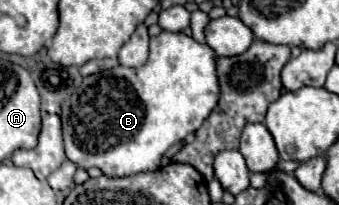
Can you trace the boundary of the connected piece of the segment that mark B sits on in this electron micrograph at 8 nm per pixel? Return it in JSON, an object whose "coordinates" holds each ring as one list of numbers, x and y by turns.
{"coordinates":[[168,33,150,39,150,57,142,67,112,67,108,71,90,75,80,89,64,103,60,113,64,129,66,157,82,169,98,167,108,177,126,177,142,171,156,171,164,153,186,135,194,133,212,113,220,99,220,85,216,75,216,53,186,33]]}

